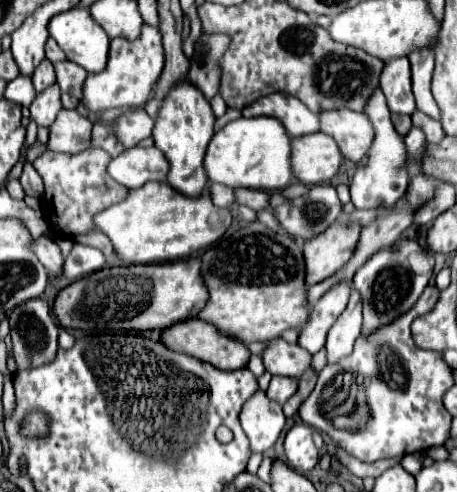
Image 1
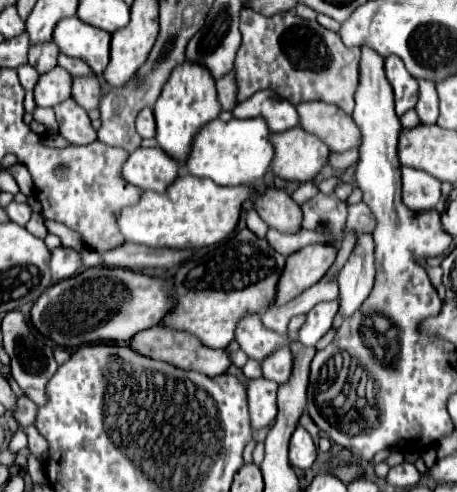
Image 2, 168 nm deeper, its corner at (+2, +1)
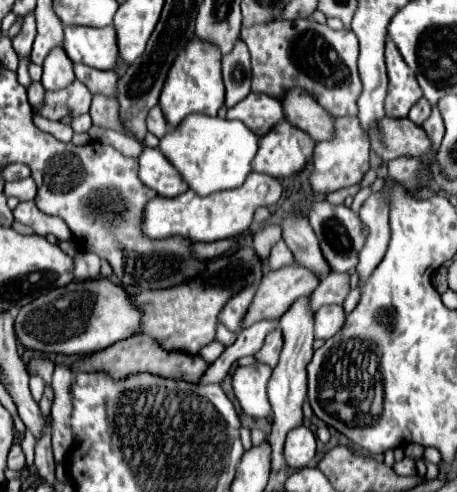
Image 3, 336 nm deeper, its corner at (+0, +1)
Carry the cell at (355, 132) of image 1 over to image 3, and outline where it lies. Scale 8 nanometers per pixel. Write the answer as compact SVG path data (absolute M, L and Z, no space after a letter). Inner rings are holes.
M302 88L288 92L288 96L284 96L284 100L280 102L284 108L284 120L300 128L302 132L308 132L312 140L320 142L334 136L334 118L324 108L320 108L320 104L316 104L316 100Z

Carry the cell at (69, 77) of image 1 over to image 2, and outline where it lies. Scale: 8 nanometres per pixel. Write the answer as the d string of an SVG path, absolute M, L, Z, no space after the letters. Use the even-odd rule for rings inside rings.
M96 74L90 76L74 76L72 78L72 98L84 110L98 108L100 102L100 82Z

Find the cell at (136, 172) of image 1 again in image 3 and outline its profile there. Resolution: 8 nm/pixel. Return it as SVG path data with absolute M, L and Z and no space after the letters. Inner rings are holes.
M144 148L140 156L140 180L160 196L178 196L188 190L180 172L164 158L158 148Z

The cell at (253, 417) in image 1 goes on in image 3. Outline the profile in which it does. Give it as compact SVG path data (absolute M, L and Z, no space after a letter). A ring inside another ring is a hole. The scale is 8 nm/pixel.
M254 362L252 366L238 366L232 376L232 388L240 408L252 418L266 418L272 412L266 394L270 372L272 368L268 364Z

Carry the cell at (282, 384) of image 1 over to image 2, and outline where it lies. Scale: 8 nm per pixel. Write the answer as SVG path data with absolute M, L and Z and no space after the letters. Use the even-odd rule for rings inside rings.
M282 348L262 362L264 378L274 380L278 384L286 384L286 380L290 380L292 366L294 366L292 364L292 352L288 348Z

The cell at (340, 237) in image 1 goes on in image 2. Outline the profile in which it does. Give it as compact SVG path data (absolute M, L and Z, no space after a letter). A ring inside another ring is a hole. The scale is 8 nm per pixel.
M310 244L294 252L286 260L282 280L278 282L276 306L286 304L306 288L314 286L334 264L338 248L332 244Z

